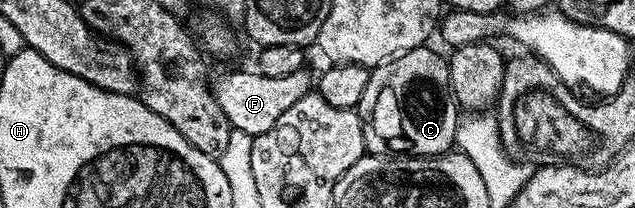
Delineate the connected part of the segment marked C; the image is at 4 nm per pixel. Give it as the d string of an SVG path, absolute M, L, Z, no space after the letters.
M424 46L386 60L384 64L376 64L370 69L371 77L365 86L365 94L361 94L357 109L363 120L363 146L370 155L444 156L456 147L455 131L459 128L461 112L451 94L447 62L446 55L434 52L431 46Z

